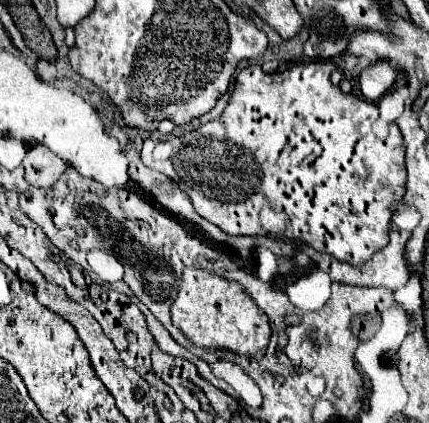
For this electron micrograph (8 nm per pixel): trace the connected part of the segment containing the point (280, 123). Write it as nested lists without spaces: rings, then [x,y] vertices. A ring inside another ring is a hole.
[[[309,62],[309,64],[295,64],[283,72],[273,72],[267,74],[261,70],[261,66],[247,66],[239,72],[237,80],[235,80],[235,90],[229,98],[227,108],[223,110],[223,114],[217,120],[211,120],[199,128],[193,128],[181,136],[173,136],[169,140],[153,140],[147,138],[143,142],[143,150],[141,150],[141,160],[145,166],[163,172],[165,176],[169,176],[175,184],[179,184],[179,188],[183,188],[187,192],[187,196],[191,198],[195,210],[199,216],[203,216],[205,220],[213,222],[215,226],[219,226],[223,232],[231,234],[231,236],[255,236],[255,234],[271,234],[271,236],[279,236],[279,238],[289,238],[289,240],[299,240],[305,242],[309,246],[313,246],[317,252],[325,252],[331,254],[333,258],[341,260],[341,262],[349,262],[353,266],[359,266],[361,262],[367,262],[377,250],[381,250],[381,246],[385,246],[385,242],[389,242],[389,222],[391,222],[391,212],[387,210],[387,206],[391,204],[393,196],[401,198],[405,194],[405,144],[399,132],[399,126],[395,122],[389,124],[389,136],[385,140],[379,140],[373,132],[371,132],[371,124],[379,118],[379,110],[375,104],[365,102],[361,98],[357,98],[355,94],[343,94],[335,84],[331,84],[329,76],[337,66],[331,62]],[[387,178],[389,180],[389,188],[381,188],[379,180]]]

